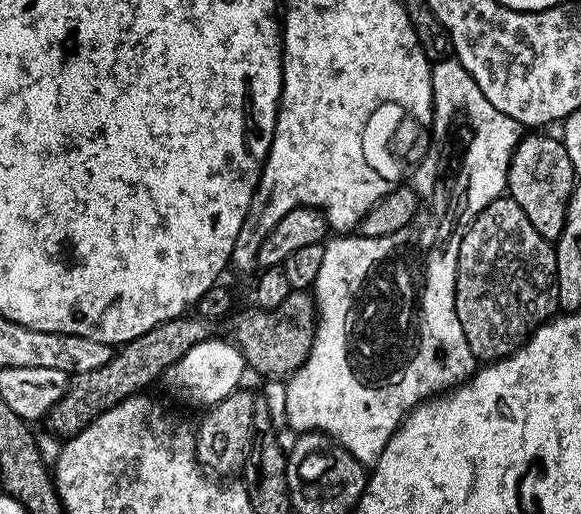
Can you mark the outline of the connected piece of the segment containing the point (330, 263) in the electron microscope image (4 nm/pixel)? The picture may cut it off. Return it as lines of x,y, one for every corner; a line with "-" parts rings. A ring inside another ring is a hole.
446,57
438,59
431,67
431,89
433,90
433,126
434,131
428,136
427,144
429,148
425,151
425,156
421,159
421,167
417,167
413,171
413,180
411,186
419,200
417,204
417,213
413,215
411,221
399,229
396,233
385,236
386,239
393,239
393,245
385,247
385,253
381,253
377,257
377,243
335,243
329,239
325,243
323,249
323,265
326,270
326,279
318,282
314,292
314,303
318,309
318,319
324,323
329,323
329,327
337,327
337,323
341,323
341,319
345,319
345,367
349,367
349,375
353,375
353,383
361,383
359,385
349,385
347,391
351,391
351,395
339,387
333,387
329,383
323,383
319,387
319,395
313,397
313,407
307,405
309,397
303,397
303,415
307,415
307,419
301,419
301,403
286,403
286,421
290,428
294,427
294,432
298,434
309,434
311,431
320,431
337,441
341,447
347,448
348,451
359,460
360,463
367,467
376,463
378,457
382,455
383,449
386,448
387,441
394,435
397,428
401,426
405,416
417,407
418,404
425,402
426,399
444,392
446,389
452,388
454,385
460,385
472,376
473,372
479,366
479,360
471,353
471,345
467,345
467,337
463,337
463,325
459,325
459,313
455,313
455,283
449,283
449,279
445,279
445,283
437,283
435,279
435,271
443,275
443,267
449,267
449,263
457,263
459,257
459,244
455,237
457,227
461,217
467,211
467,203
469,203
469,222
473,223
477,214
487,205
491,205
491,201
495,198
504,196
507,191
509,181
509,162
513,156
513,150
516,149
517,143
523,138
522,124
515,122
511,117
507,117
507,113
499,113
499,109
495,109
495,105
491,105
491,101
487,101
487,97
483,97
483,93
479,89
479,85
475,85
475,81
471,77
471,73
467,73
467,69
463,69
463,65
455,57
-
433,253
445,255
445,259
441,257
442,264
435,265

